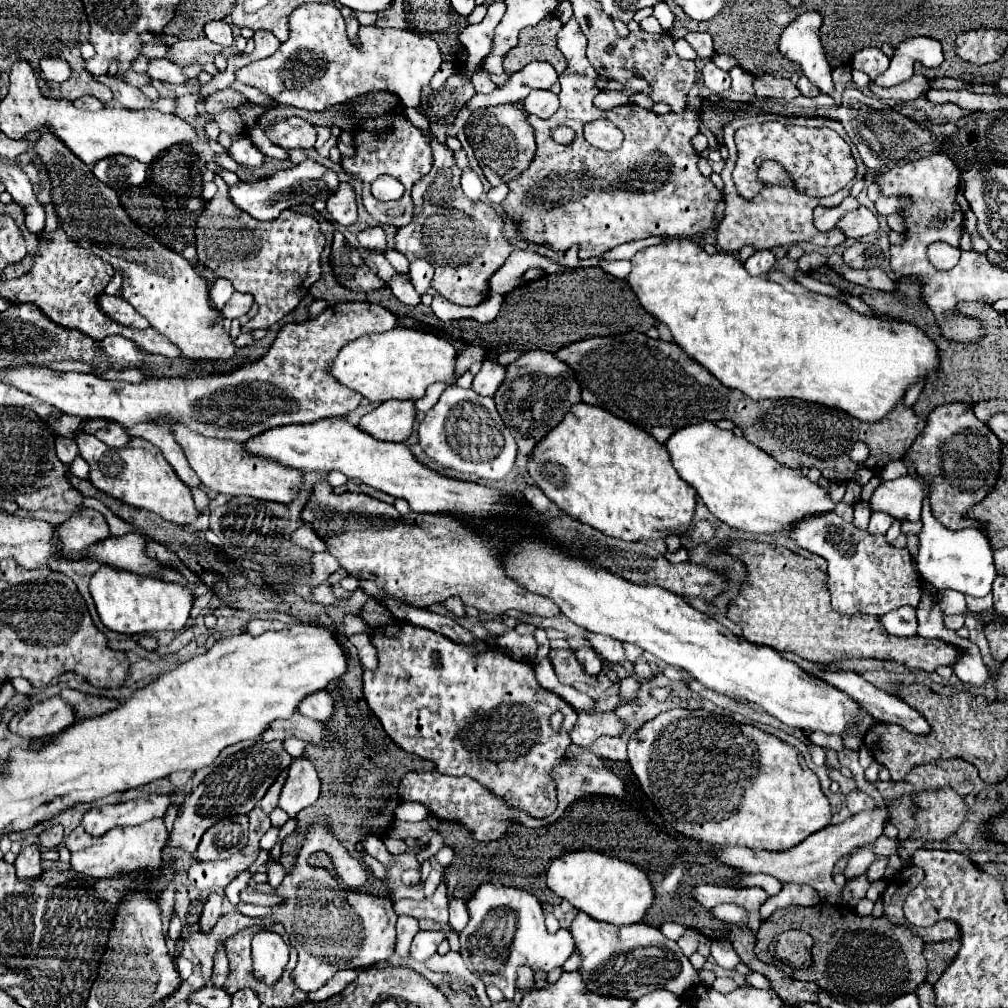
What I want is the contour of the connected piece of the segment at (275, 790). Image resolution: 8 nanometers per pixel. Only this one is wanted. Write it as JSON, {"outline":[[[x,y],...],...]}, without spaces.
{"outline":[[[282,771],[282,773],[278,775],[278,779],[274,781],[274,785],[270,787],[270,791],[262,797],[260,805],[262,805],[264,813],[272,813],[272,811],[276,809],[276,805],[278,805],[278,797],[280,797],[280,791],[282,791],[284,781],[286,781],[286,775],[288,775],[288,771]]]}

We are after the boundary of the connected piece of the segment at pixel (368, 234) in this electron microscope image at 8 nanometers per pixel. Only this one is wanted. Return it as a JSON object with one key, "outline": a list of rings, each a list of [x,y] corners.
{"outline":[[[368,227],[364,231],[358,231],[356,239],[358,239],[360,247],[380,249],[380,251],[386,249],[386,233],[384,233],[382,227]]]}

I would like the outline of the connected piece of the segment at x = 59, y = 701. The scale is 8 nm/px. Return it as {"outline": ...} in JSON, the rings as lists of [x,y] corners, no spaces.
{"outline":[[[60,695],[34,703],[10,719],[10,731],[26,739],[44,739],[62,733],[76,721],[76,709]]]}

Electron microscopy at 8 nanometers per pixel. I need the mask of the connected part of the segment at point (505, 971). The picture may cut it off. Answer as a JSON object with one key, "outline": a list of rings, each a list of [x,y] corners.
{"outline":[[[482,885],[474,897],[470,901],[466,901],[468,905],[468,913],[470,913],[470,921],[466,925],[466,929],[460,932],[459,939],[462,943],[462,951],[470,951],[470,945],[472,945],[472,937],[478,933],[482,921],[486,919],[486,915],[494,909],[514,909],[516,911],[516,931],[514,931],[514,937],[512,937],[512,945],[510,945],[510,951],[508,951],[508,961],[506,965],[496,971],[496,973],[484,973],[484,981],[488,983],[494,983],[508,1001],[514,999],[514,993],[516,993],[516,969],[520,965],[526,965],[530,967],[532,971],[552,971],[552,967],[562,967],[564,961],[574,953],[574,939],[570,935],[568,929],[560,929],[556,933],[548,933],[546,927],[544,927],[544,911],[538,903],[538,899],[534,895],[530,895],[528,891],[520,891],[520,889],[512,889],[512,887],[502,887],[502,885]]]}

